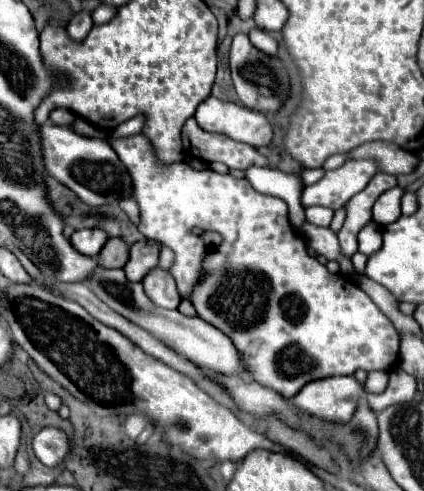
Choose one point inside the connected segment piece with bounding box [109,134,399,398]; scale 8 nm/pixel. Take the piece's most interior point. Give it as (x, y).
(292, 321)

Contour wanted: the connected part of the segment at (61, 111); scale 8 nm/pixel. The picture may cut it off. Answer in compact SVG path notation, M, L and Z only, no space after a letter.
M55 108L51 114L49 114L49 120L53 124L59 124L59 126L67 126L71 124L71 120L75 120L75 114L71 110L65 110L65 108Z

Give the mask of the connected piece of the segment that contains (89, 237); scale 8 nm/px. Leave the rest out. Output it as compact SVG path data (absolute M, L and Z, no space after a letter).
M91 228L91 230L77 230L73 232L73 236L69 238L73 248L79 252L79 254L85 254L85 256L97 256L99 250L103 248L103 244L107 242L107 234L99 228Z

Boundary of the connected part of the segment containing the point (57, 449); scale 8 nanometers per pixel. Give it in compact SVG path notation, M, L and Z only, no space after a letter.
M43 428L33 436L33 452L47 468L55 468L69 454L69 438L59 428Z

